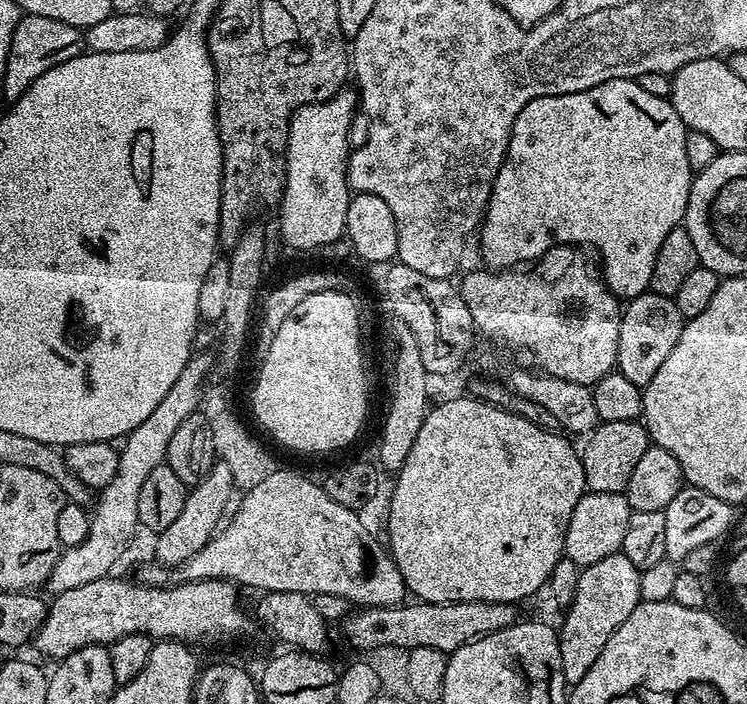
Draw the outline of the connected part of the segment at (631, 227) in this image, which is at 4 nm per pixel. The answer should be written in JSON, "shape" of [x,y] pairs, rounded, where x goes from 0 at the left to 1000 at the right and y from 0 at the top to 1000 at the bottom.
{"shape":[[[850,112],[818,114],[806,116],[790,128],[747,134],[746,136],[727,136],[715,139],[715,145],[704,145],[685,175],[685,189],[680,203],[680,219],[675,223],[672,236],[667,241],[664,256],[659,260],[659,274],[653,283],[653,294],[648,297],[648,311],[640,325],[643,335],[643,364],[649,369],[652,379],[659,384],[685,384],[703,372],[716,372],[746,349],[782,349],[788,347],[803,357],[803,369],[809,374],[806,396],[817,413],[831,428],[839,429],[861,415],[869,413],[870,389],[876,389],[876,366],[881,366],[881,355],[897,327],[912,322],[918,293],[924,281],[924,270],[929,246],[924,229],[918,226],[918,190],[913,168],[902,156],[898,141],[880,139],[859,128]]]}

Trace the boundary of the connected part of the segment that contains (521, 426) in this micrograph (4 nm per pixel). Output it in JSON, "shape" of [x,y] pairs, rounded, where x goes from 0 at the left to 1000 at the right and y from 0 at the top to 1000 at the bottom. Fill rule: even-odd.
{"shape":[[[620,560],[612,568],[600,568],[585,580],[584,575],[574,578],[570,594],[565,599],[565,611],[560,611],[560,622],[554,622],[554,634],[549,634],[549,645],[544,645],[544,656],[535,669],[529,672],[530,695],[526,696],[525,710],[519,716],[519,771],[525,795],[537,811],[545,839],[558,854],[569,858],[590,858],[644,852],[691,858],[732,831],[742,804],[755,790],[755,760],[758,747],[763,747],[763,730],[768,730],[768,719],[774,719],[784,697],[776,642],[766,638],[766,631],[759,624],[764,625],[748,612],[715,605],[715,599],[704,599],[704,594],[693,594],[693,588],[683,588],[663,574],[633,567],[627,560]]]}

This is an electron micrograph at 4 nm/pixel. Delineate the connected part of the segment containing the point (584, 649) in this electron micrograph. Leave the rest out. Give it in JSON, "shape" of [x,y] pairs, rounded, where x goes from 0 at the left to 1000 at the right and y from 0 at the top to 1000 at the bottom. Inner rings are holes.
{"shape":[[[831,783],[778,811],[768,855],[754,871],[755,888],[747,892],[756,973],[770,974],[779,969],[784,952],[795,946],[795,939],[801,929],[806,929],[811,912],[817,912],[822,895],[827,895],[827,889],[849,872],[858,855],[857,814],[858,808],[851,807],[849,798],[843,798],[843,793],[838,793]]]}

